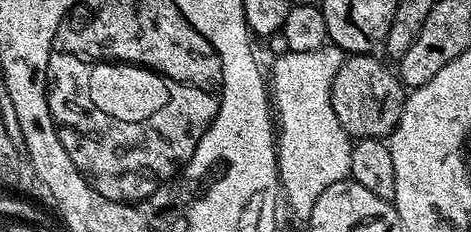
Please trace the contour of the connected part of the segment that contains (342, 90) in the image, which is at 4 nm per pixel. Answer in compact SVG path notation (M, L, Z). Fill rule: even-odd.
M359 53L346 56L345 62L339 67L339 71L335 75L335 83L331 87L331 107L335 107L335 119L339 119L343 131L347 131L350 138L385 139L399 123L399 115L405 106L406 96L406 86L394 70L392 73L377 58L377 55Z

